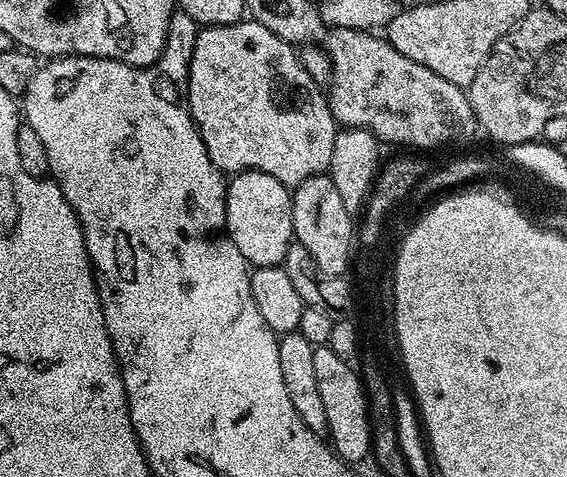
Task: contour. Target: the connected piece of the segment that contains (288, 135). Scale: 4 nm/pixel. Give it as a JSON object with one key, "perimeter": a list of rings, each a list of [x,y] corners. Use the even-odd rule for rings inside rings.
{"perimeter":[[[244,20],[228,26],[205,26],[200,29],[197,44],[193,48],[193,56],[191,57],[185,101],[191,110],[201,140],[205,144],[205,152],[209,152],[209,160],[213,160],[213,164],[217,169],[223,171],[224,175],[234,176],[242,174],[244,170],[256,170],[273,176],[273,180],[277,180],[285,187],[294,188],[300,186],[305,180],[309,180],[309,176],[326,174],[331,169],[333,140],[337,133],[337,123],[331,114],[326,93],[319,84],[314,82],[313,76],[309,76],[305,68],[302,67],[296,47],[290,42],[281,40],[281,36],[273,36],[273,32],[269,32],[269,28],[265,28],[260,22]]]}

